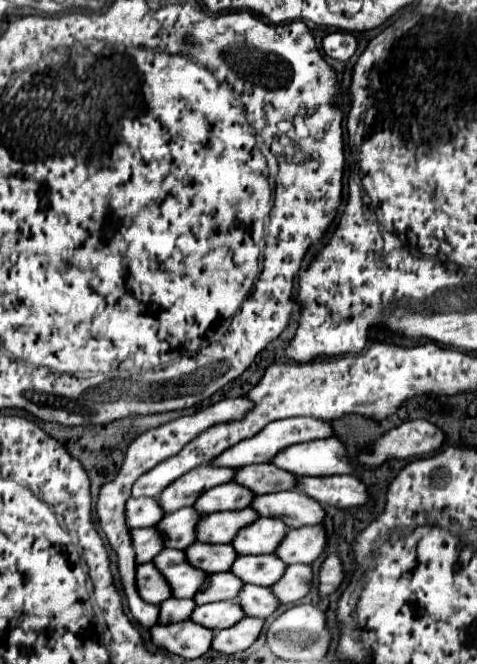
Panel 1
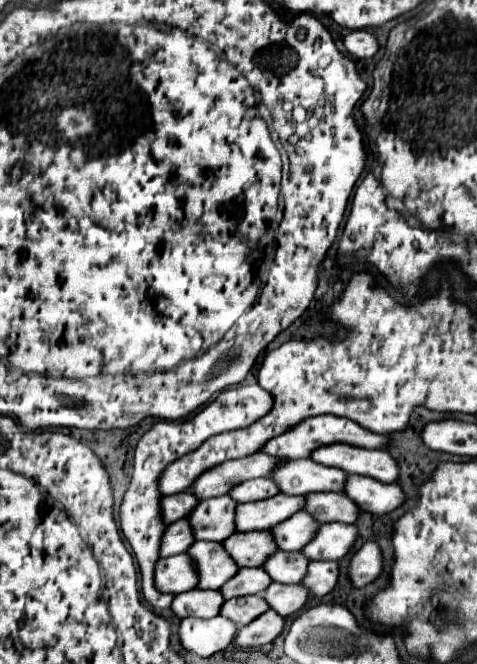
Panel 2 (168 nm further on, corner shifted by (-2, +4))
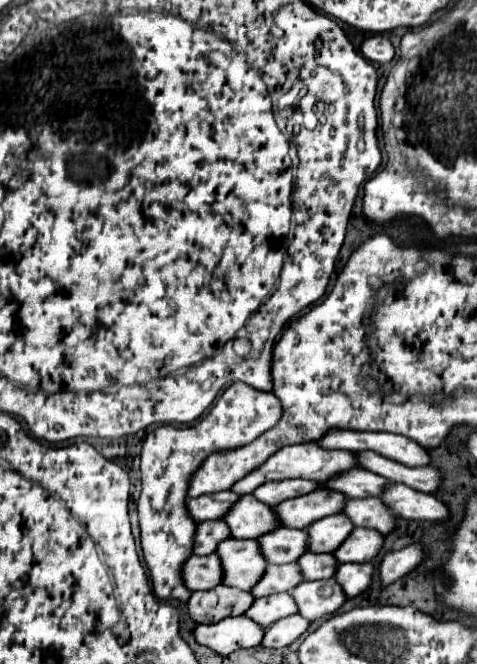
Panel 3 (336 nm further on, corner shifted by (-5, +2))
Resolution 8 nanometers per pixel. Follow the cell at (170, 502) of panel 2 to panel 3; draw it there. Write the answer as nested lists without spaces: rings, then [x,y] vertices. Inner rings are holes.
[[[220,491],[220,493],[210,493],[210,495],[186,499],[186,509],[196,523],[206,521],[206,519],[220,519],[222,513],[226,513],[226,509],[230,509],[230,505],[236,499],[238,499],[236,493]]]

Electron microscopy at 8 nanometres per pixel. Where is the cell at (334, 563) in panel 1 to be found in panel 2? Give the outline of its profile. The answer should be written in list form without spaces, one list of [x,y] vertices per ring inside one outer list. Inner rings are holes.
[[[367,541],[353,557],[349,567],[349,577],[353,587],[365,587],[373,583],[383,571],[383,553],[377,543]]]

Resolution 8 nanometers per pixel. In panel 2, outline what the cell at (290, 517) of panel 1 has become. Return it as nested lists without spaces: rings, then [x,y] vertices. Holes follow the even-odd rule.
[[[309,493],[305,509],[319,519],[319,523],[355,523],[361,513],[359,505],[345,493]]]

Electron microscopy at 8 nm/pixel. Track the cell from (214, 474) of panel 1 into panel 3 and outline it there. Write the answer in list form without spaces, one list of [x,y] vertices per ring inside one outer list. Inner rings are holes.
[[[296,443],[296,445],[288,445],[286,449],[280,449],[272,457],[268,457],[258,469],[254,469],[252,473],[248,473],[240,481],[236,481],[230,491],[236,495],[246,495],[268,481],[282,481],[282,479],[294,479],[294,477],[312,479],[312,481],[326,481],[332,475],[342,473],[352,467],[356,467],[352,451],[326,451],[326,449],[320,449],[318,445],[312,445],[312,443]]]

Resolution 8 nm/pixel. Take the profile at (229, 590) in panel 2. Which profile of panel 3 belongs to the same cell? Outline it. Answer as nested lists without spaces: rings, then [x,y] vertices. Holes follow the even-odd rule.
[[[296,563],[288,565],[268,565],[260,581],[250,589],[252,597],[264,597],[264,595],[274,595],[282,591],[290,591],[294,585],[302,581],[302,575],[298,573]]]

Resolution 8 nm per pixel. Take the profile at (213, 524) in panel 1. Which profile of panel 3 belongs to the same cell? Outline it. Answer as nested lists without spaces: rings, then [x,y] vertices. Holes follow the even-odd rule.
[[[318,489],[278,503],[274,507],[274,513],[278,515],[280,525],[292,527],[292,529],[304,529],[316,519],[340,513],[344,499],[346,497],[342,493]]]

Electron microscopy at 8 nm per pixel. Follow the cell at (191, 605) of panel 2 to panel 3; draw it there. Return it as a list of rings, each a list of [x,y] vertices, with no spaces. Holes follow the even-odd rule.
[[[216,585],[210,591],[194,591],[188,599],[188,613],[194,623],[218,623],[226,617],[242,615],[252,601],[246,591]]]

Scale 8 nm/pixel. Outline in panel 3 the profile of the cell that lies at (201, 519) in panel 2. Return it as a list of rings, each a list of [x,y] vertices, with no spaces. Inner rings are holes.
[[[252,495],[240,497],[222,521],[230,529],[230,537],[234,539],[256,539],[262,533],[268,533],[278,527],[278,517],[274,515],[272,507],[260,503]]]

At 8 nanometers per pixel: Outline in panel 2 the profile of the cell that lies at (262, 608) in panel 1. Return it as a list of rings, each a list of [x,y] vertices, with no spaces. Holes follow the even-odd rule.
[[[273,583],[263,593],[263,597],[271,605],[271,609],[279,611],[279,615],[283,615],[283,617],[289,617],[289,615],[301,611],[313,599],[311,591],[307,587],[303,587],[301,583],[297,583],[297,585]]]

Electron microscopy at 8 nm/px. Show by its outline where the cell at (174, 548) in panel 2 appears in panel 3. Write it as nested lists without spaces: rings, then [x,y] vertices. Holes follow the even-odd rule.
[[[202,521],[202,523],[196,525],[192,553],[194,555],[210,555],[210,553],[214,553],[218,541],[222,541],[226,537],[230,537],[226,523],[222,523],[222,521]]]

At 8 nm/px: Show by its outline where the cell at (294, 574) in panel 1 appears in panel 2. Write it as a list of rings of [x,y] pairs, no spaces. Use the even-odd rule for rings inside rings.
[[[313,561],[309,563],[309,573],[303,579],[303,585],[309,587],[315,597],[323,597],[335,589],[337,581],[339,581],[337,561]]]

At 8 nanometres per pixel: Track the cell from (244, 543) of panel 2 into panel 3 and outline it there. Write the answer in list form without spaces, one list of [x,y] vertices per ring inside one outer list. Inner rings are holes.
[[[278,527],[256,539],[260,553],[268,563],[294,563],[302,553],[306,553],[308,535],[302,529]]]

